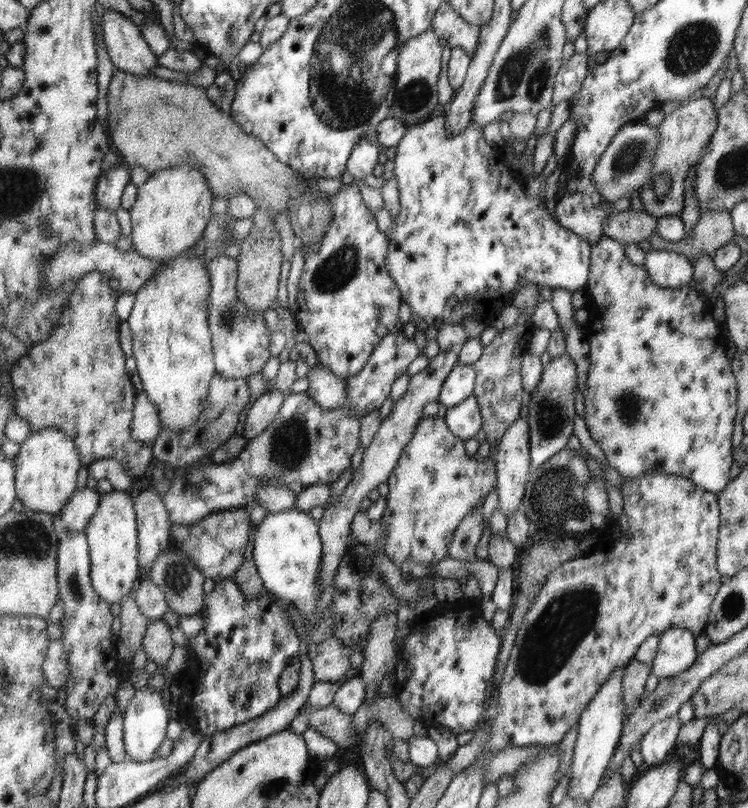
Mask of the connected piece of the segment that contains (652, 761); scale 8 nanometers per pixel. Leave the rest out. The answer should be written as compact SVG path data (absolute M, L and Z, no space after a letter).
M676 714L649 729L640 741L643 762L653 767L662 764L662 760L666 760L666 756L676 746L676 736L680 726L682 723Z

